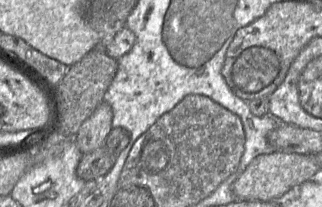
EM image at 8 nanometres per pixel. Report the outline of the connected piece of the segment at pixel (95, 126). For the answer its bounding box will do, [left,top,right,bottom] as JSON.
[74,100,113,154]

